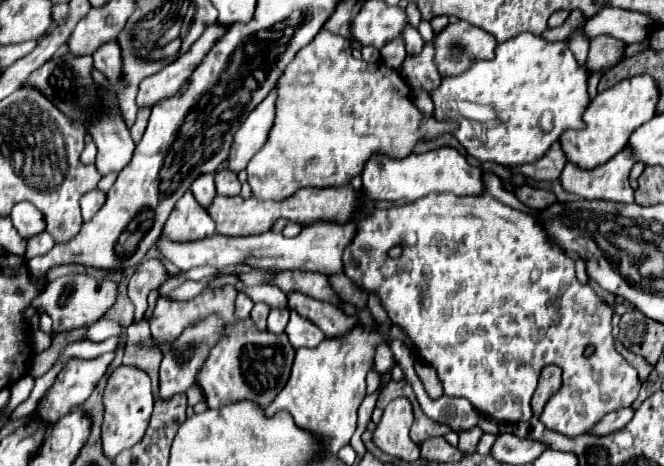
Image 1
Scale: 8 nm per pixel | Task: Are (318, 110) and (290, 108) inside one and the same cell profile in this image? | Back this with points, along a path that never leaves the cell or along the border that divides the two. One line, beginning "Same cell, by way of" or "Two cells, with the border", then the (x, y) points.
Same cell, by way of (304, 107)

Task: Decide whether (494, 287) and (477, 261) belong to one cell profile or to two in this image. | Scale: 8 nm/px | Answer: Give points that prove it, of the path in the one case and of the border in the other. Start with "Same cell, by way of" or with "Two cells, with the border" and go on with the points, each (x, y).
Same cell, by way of (482, 277)

